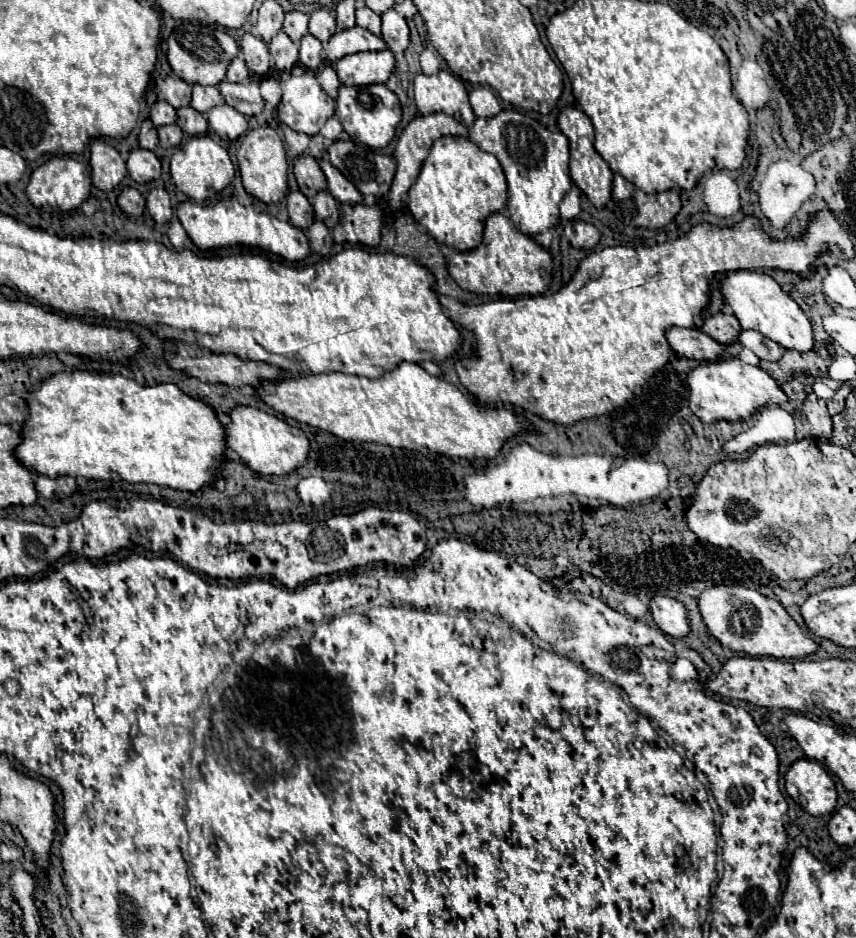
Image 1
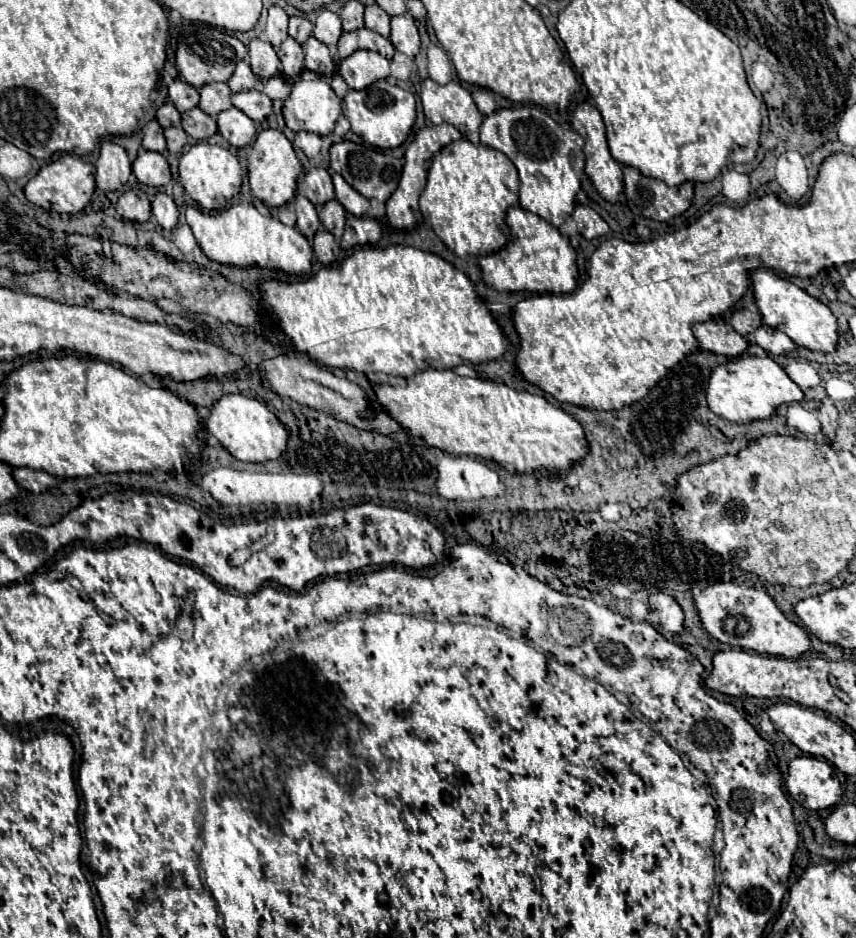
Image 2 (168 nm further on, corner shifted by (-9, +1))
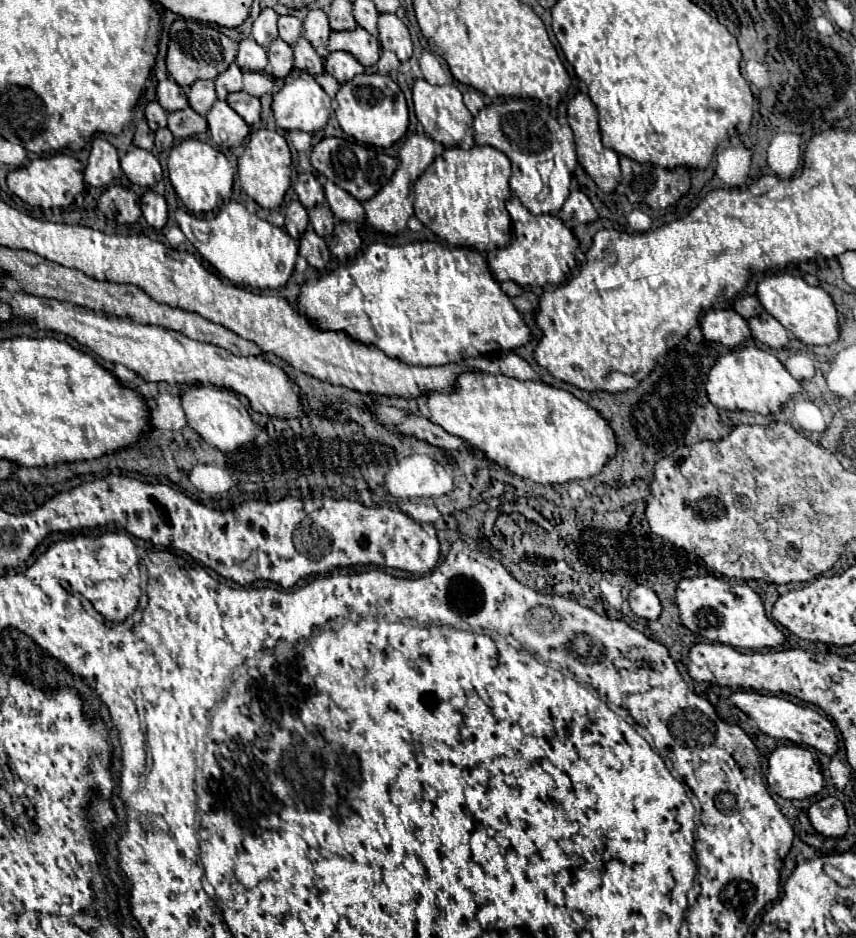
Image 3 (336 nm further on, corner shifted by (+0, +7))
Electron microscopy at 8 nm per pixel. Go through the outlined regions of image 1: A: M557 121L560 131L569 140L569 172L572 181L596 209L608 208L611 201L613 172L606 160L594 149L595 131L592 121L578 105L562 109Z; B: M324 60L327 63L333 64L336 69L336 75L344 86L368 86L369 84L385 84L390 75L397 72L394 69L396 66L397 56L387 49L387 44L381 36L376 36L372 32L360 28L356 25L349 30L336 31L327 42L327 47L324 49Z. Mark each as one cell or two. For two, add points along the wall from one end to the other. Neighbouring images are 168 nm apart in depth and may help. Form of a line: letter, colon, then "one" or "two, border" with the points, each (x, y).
A: one
B: two, border (386, 49), (348, 53), (340, 57), (333, 64)

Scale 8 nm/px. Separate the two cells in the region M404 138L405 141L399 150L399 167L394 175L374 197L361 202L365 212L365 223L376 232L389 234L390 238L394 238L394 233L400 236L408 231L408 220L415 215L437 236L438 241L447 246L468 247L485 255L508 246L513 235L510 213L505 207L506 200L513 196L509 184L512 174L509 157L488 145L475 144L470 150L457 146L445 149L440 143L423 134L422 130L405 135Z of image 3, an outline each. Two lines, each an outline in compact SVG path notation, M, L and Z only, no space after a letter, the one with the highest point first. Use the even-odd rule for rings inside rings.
M422 130L405 135L404 138L405 141L403 141L404 143L402 143L399 150L399 167L396 168L394 175L388 180L388 183L385 183L384 187L380 188L380 191L374 197L361 202L365 212L365 223L370 225L376 232L389 234L390 238L394 238L394 233L397 233L396 236L400 236L405 231L408 231L408 220L415 215L413 204L416 180L424 174L424 171L434 159L442 155L445 150L444 146L423 134Z
M475 144L475 147L470 148L470 150L464 150L461 147L452 147L444 150L442 155L439 155L434 159L434 161L430 164L424 174L416 180L416 184L414 187L415 191L415 199L413 204L413 209L415 211L415 216L422 221L423 225L430 229L438 238L438 241L442 241L447 246L453 247L468 247L471 249L475 249L475 251L479 251L479 253L483 253L487 255L488 252L492 252L494 250L498 250L501 248L505 248L508 246L509 242L511 242L512 238L512 224L510 213L505 207L506 200L513 196L513 192L511 191L509 179L512 174L511 162L509 157L502 151L498 151L498 149L494 149L494 147L490 147L488 145L478 145Z

